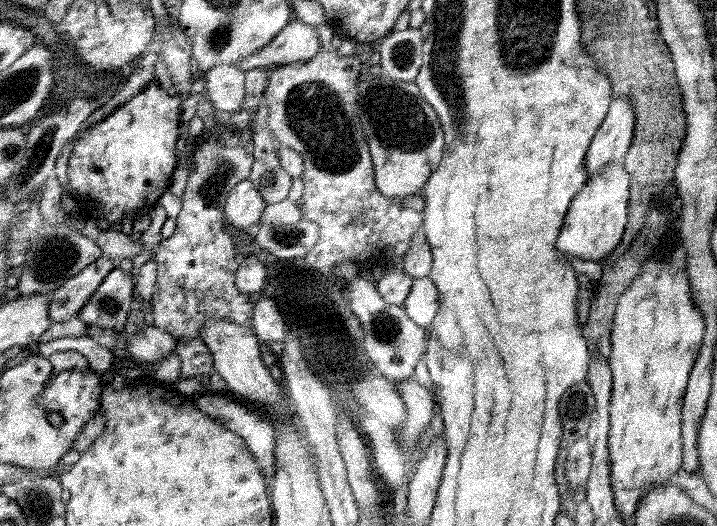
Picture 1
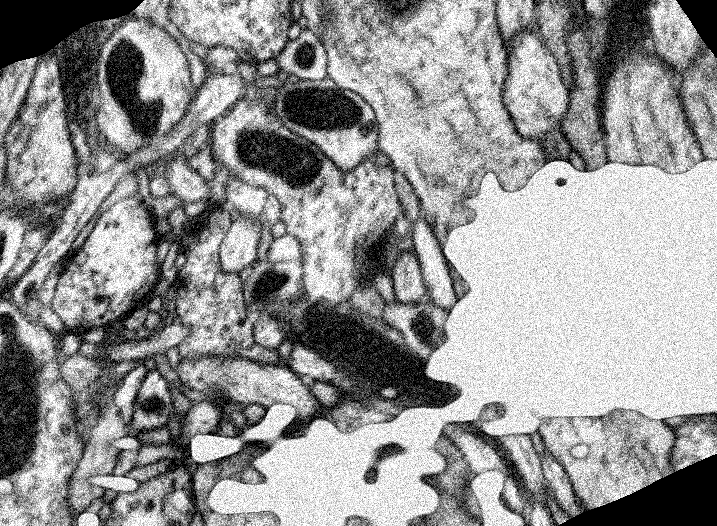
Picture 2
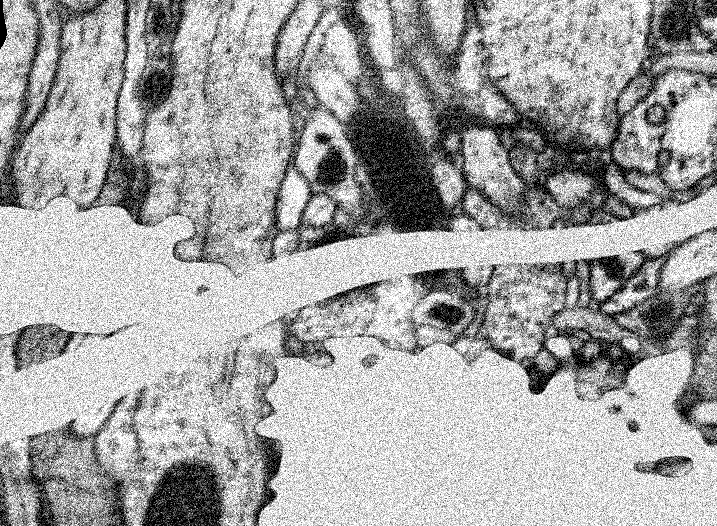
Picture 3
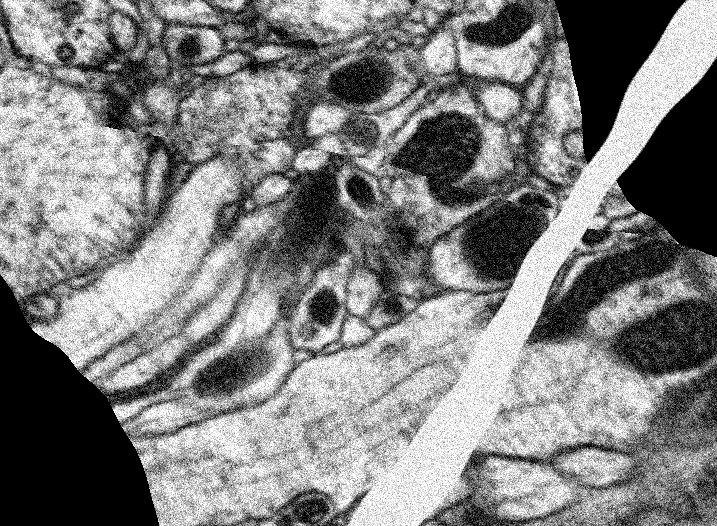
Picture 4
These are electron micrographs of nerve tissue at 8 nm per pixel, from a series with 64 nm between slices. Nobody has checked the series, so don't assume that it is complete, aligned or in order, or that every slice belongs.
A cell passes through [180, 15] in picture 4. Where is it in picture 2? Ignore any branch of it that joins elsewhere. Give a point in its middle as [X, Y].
[125, 397]

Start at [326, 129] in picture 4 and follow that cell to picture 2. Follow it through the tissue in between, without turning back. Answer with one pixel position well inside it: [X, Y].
[240, 248]

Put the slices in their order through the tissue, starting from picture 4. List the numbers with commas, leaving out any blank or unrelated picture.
4, 1, 3, 2

